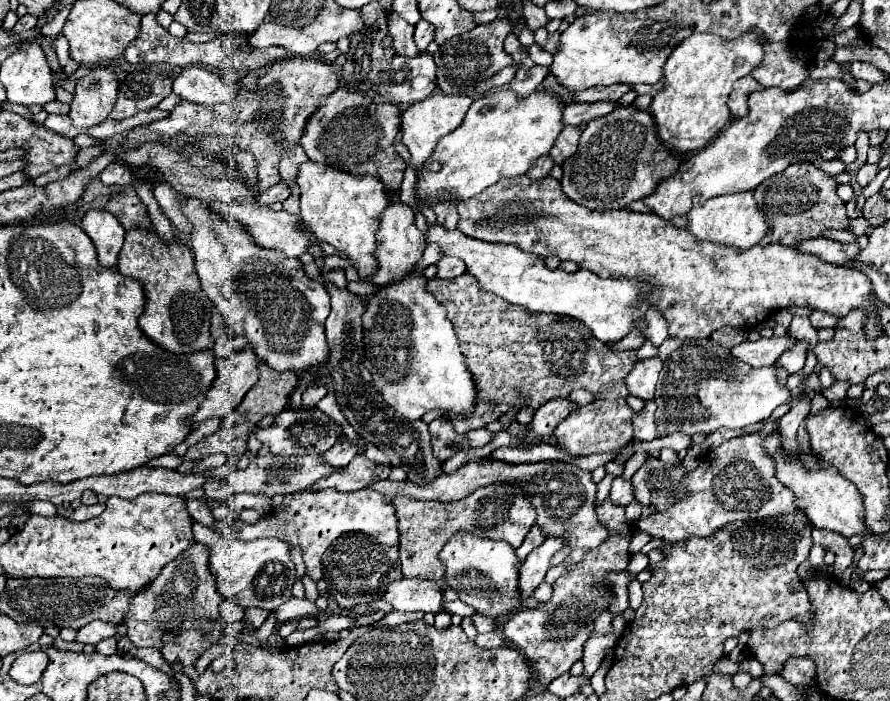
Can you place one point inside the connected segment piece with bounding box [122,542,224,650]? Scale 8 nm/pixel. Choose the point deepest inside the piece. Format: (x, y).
(184, 589)

